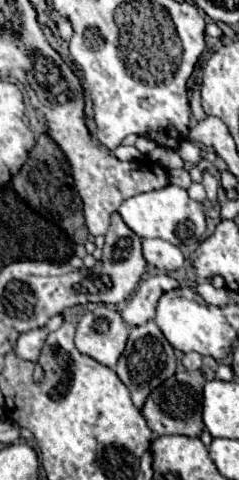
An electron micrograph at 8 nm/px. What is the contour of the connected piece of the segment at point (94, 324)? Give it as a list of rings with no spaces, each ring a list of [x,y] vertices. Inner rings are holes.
[[[99,305],[93,311],[87,311],[77,323],[75,345],[83,355],[115,369],[117,359],[125,349],[127,335],[129,327],[121,315],[115,309]]]

